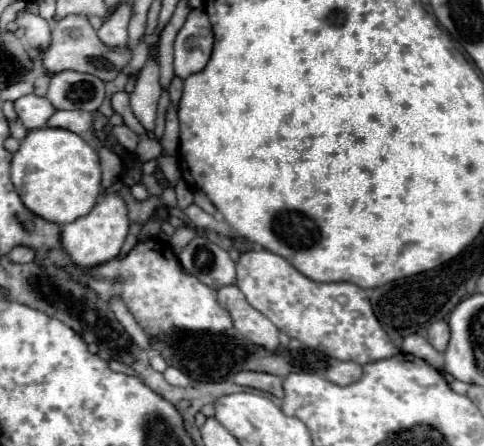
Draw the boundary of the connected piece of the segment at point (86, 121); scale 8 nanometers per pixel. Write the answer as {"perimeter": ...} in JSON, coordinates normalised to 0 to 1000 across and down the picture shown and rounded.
{"perimeter":[[[167,244],[155,249],[114,249],[105,258],[105,267],[97,271],[97,285],[126,285],[126,289],[143,289],[151,298],[171,298],[180,289],[188,289],[192,280],[192,253],[167,253]]]}

